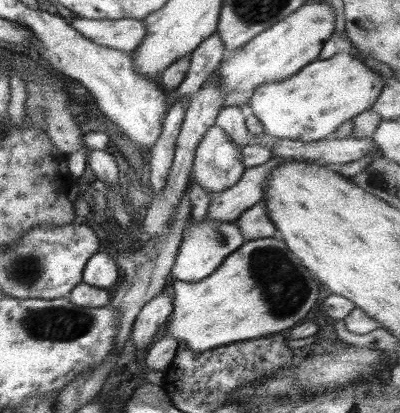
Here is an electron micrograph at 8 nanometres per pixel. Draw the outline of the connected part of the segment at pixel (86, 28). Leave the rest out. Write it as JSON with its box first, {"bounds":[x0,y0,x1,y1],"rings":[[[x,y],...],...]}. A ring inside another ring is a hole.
{"bounds":[69,16,147,54],"rings":[[[76,16],[69,23],[87,39],[128,54],[141,44],[147,34],[145,23],[134,18],[89,20]]]}

